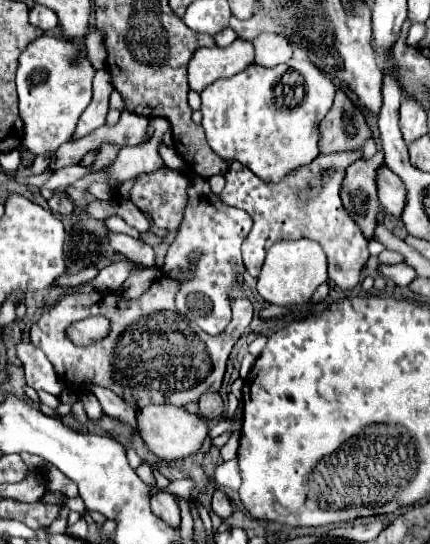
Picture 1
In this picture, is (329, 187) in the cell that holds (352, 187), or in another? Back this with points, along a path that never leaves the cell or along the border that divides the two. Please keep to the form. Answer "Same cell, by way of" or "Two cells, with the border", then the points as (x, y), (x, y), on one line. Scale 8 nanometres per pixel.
Two cells, with the border (362, 159), (355, 160), (346, 169), (345, 177), (340, 187), (340, 197), (345, 212), (361, 229), (361, 232), (368, 241)

